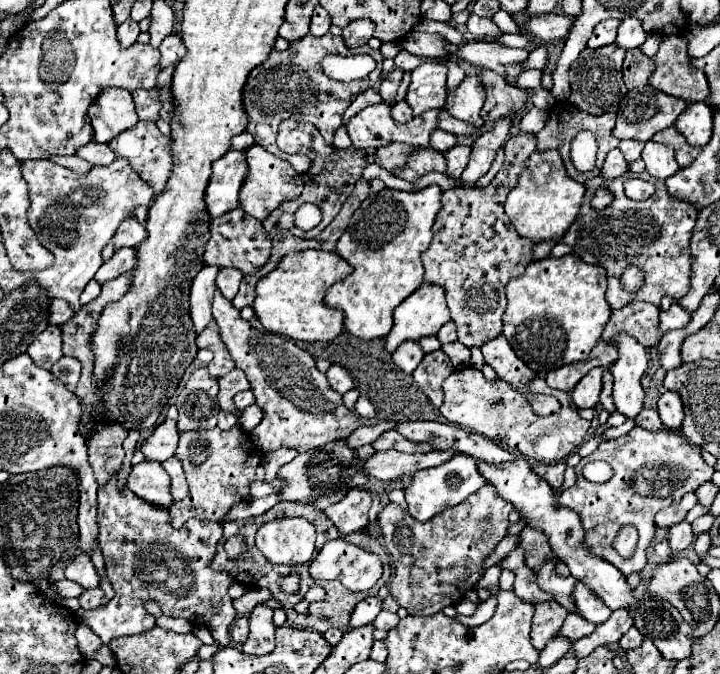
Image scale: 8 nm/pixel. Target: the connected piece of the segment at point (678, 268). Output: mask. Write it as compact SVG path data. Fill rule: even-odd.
M631 174L635 178L643 178L655 184L655 194L647 200L631 200L625 196L623 190L623 176L615 180L607 180L603 176L597 176L593 180L585 182L585 200L581 206L581 212L577 220L571 224L567 234L563 236L563 242L573 248L573 252L589 262L597 264L607 270L607 294L605 300L611 308L623 308L625 304L633 300L643 300L653 306L659 306L661 298L671 296L675 302L679 302L689 292L689 278L691 278L691 252L689 252L689 238L695 228L697 220L697 208L691 208L685 200L669 196L663 180L657 180L643 174ZM605 186L613 194L613 204L609 204L603 210L595 210L591 206L591 200L595 192ZM629 266L637 266L643 270L645 278L639 290L629 292L621 284L621 276Z

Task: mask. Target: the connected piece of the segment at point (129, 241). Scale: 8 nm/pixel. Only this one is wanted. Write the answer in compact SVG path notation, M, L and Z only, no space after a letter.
M137 218L125 220L125 222L117 228L115 238L105 246L105 250L103 250L103 262L107 262L107 260L115 254L115 250L119 250L119 248L123 248L123 246L137 246L137 244L141 244L145 238L147 238L147 230L145 230L145 226L141 226L141 224L137 222Z

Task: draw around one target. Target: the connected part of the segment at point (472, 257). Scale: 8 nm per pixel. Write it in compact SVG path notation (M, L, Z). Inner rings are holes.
M517 134L505 144L505 162L485 188L453 188L443 192L441 210L433 224L431 246L421 254L425 282L443 286L451 320L457 326L459 342L467 348L501 334L501 318L505 312L505 286L511 278L519 278L531 262L531 240L523 240L503 210L507 194L519 182L519 174L527 168L529 156L535 152L533 134Z

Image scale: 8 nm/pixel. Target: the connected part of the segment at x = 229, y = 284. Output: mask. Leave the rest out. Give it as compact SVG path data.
M221 268L219 276L217 276L217 288L221 290L221 294L225 298L233 300L239 290L241 278L243 278L243 272L239 272L237 268Z

